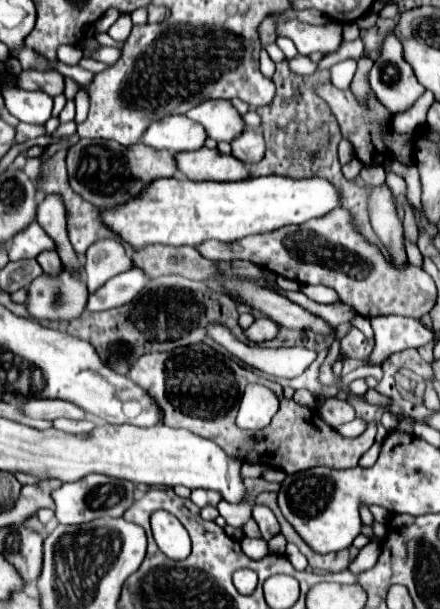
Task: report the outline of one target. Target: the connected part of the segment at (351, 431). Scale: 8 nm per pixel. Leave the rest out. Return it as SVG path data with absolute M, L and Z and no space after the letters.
M356 418L356 420L352 420L352 422L344 424L344 426L338 426L336 430L338 430L342 436L352 438L352 436L360 436L360 434L364 432L364 428L366 428L366 426L368 426L368 422L364 422L364 420Z

